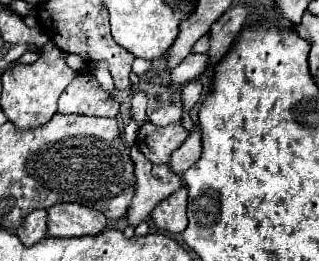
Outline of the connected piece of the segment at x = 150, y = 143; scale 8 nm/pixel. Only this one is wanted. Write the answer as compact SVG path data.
M146 121L138 131L136 145L152 163L168 163L170 153L176 151L186 137L188 129L182 125L182 121L166 127L156 127L152 121Z

